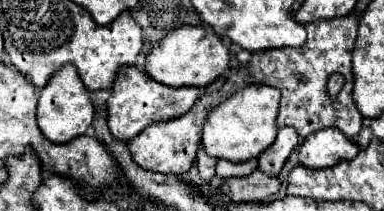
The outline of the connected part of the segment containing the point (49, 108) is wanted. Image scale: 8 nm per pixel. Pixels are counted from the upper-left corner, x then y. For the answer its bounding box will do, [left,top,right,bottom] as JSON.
[37,65,95,143]

